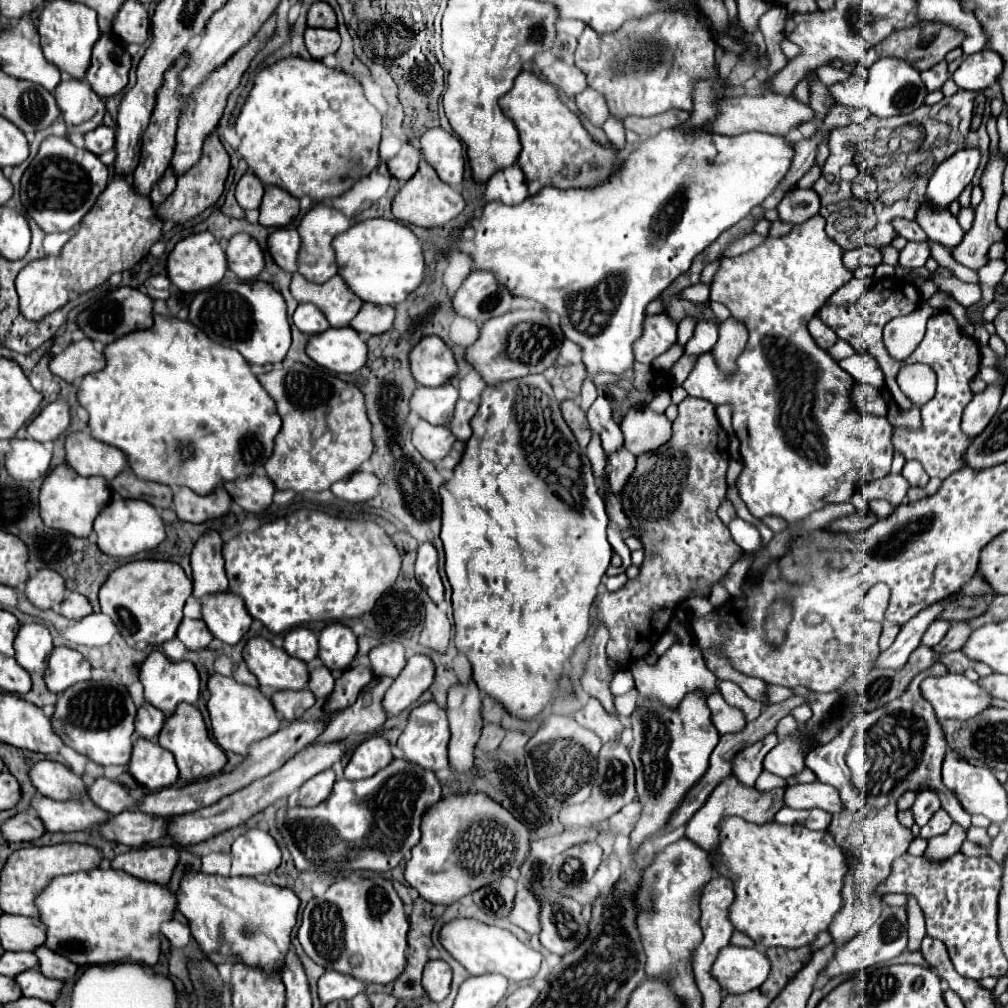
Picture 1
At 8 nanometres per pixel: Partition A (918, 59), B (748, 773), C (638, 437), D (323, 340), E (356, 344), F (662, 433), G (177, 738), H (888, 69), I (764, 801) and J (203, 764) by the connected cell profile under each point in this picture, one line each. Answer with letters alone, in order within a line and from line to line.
A
B
C F
D E
G J
H
I

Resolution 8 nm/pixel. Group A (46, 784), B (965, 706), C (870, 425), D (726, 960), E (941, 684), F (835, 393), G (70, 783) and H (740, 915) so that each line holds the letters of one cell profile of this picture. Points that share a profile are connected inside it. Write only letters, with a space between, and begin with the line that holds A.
A G
B E
C F
D
H

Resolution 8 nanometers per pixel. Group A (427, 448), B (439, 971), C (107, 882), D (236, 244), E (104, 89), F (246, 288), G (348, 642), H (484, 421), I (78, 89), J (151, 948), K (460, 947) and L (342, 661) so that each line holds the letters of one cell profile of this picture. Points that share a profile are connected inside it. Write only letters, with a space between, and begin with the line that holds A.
A
B
C J
D
E
F
G L
H
I
K

